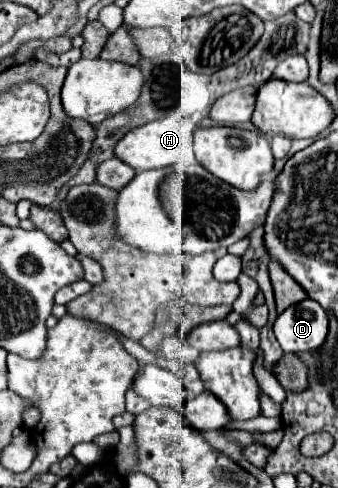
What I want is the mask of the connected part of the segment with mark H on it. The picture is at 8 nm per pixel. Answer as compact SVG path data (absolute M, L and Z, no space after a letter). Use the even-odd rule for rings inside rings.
M163 117L163 119L157 119L153 123L131 129L127 135L123 135L119 139L119 143L115 145L115 155L123 163L133 167L135 171L169 167L169 165L175 165L181 159L191 157L191 153L193 153L193 149L191 149L193 131L195 131L195 125L189 125L189 121L181 121L181 119L175 119L175 117Z

